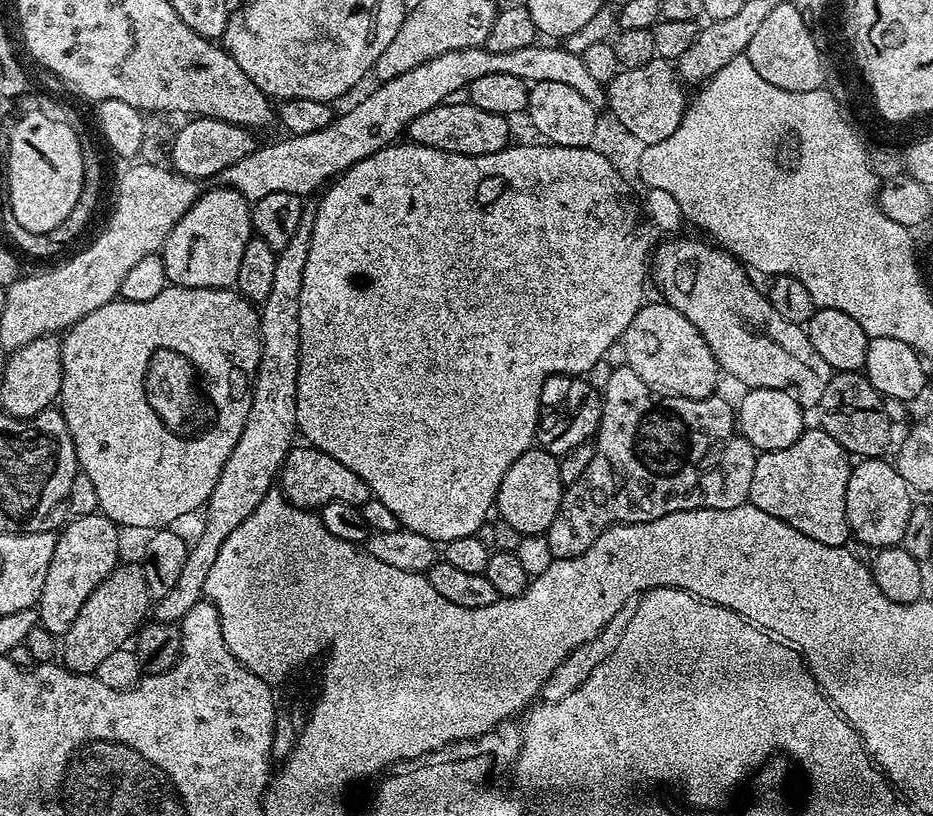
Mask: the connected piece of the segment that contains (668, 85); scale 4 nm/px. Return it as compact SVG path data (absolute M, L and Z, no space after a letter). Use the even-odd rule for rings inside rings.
M657 58L646 62L646 66L617 72L616 77L606 85L606 100L611 115L616 116L630 134L647 146L670 138L670 134L678 130L690 103L689 97L684 97L684 89L677 69L669 61Z

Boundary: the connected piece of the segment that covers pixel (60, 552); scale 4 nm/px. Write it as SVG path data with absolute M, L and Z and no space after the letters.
M95 514L69 519L64 533L56 538L54 558L50 558L50 570L40 591L38 611L40 624L58 638L70 630L82 604L91 592L116 568L120 556L121 529L108 516Z

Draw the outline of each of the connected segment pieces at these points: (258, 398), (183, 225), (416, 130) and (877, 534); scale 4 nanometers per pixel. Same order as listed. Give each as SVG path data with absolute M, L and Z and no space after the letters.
M305 207L302 218L298 222L298 230L294 230L294 238L286 242L281 252L277 252L274 262L274 282L270 285L270 294L266 294L263 304L259 305L260 313L260 361L256 367L256 378L252 381L252 401L246 418L246 426L242 426L242 434L230 450L230 458L226 458L226 466L222 466L222 474L214 486L206 505L204 516L204 533L189 547L186 554L186 566L182 566L182 574L178 574L178 582L174 582L170 594L159 597L154 604L155 619L161 624L179 624L186 614L190 614L190 606L194 606L204 596L206 577L214 567L214 558L218 558L218 550L222 550L222 542L254 514L254 510L273 491L280 475L280 467L294 447L292 435L297 435L296 427L296 387L298 386L298 370L300 369L300 299L302 298L302 270L306 266L306 254L310 248L310 238L314 230L315 207Z
M219 186L220 188L212 188L205 191L190 206L190 210L186 210L186 214L182 214L182 218L170 230L170 234L164 240L162 255L164 257L164 265L166 266L166 274L169 281L173 285L181 288L232 288L238 278L238 266L242 266L242 250L246 250L246 242L253 235L252 230L252 210L250 202L242 194L238 194L236 189L227 186Z
M445 102L426 110L426 114L418 114L418 118L414 118L414 122L408 124L407 139L413 144L441 148L447 152L467 156L494 154L509 147L513 139L512 128L508 125L511 124L509 117L490 114L490 110L482 110L470 102L456 103Z
M864 458L853 463L850 482L846 482L846 518L851 535L869 544L872 550L894 548L903 541L914 503L913 489L898 474L895 463L886 461Z

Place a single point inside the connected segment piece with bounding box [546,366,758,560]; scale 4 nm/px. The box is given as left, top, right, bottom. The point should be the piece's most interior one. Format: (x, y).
(655, 454)

